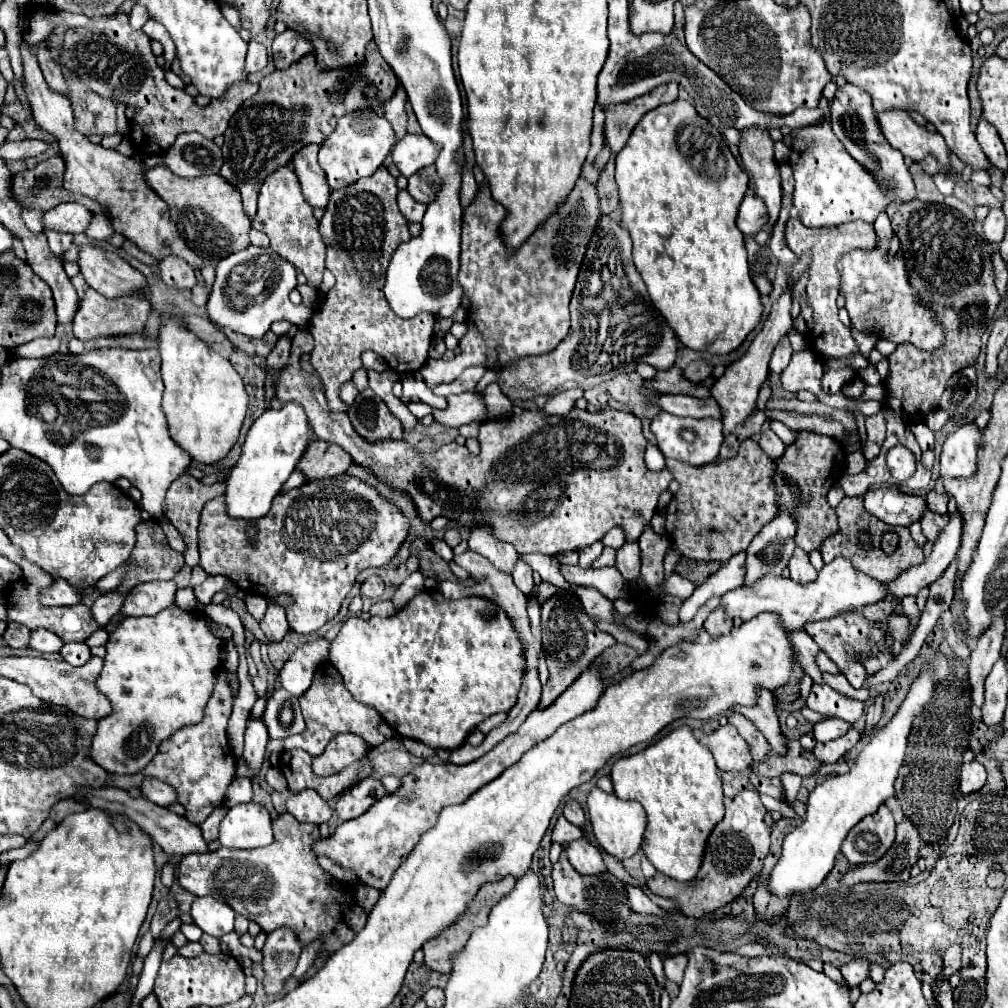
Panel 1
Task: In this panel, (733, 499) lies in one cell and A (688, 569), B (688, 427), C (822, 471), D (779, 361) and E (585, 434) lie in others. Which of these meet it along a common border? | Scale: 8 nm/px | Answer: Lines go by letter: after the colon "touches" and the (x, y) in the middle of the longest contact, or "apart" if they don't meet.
A: touches (701, 560)
B: touches (690, 464)
C: touches (774, 487)
D: apart
E: touches (669, 472)

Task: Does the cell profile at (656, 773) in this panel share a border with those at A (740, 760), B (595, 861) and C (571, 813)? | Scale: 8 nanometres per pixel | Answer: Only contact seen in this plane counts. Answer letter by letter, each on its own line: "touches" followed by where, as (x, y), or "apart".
A: touches (709, 750)
B: apart
C: apart

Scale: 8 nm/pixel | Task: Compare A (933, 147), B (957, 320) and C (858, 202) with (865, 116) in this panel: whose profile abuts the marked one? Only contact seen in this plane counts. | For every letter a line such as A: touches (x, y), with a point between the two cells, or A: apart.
A: touches (884, 137)
B: touches (903, 200)
C: touches (854, 156)

